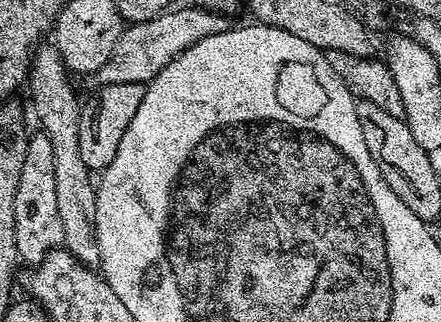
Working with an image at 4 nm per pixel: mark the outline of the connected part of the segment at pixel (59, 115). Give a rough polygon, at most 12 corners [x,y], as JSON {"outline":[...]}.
{"outline":[[39,46],[28,88],[52,141],[62,241],[100,264],[96,190],[80,158],[80,98],[60,53]]}

